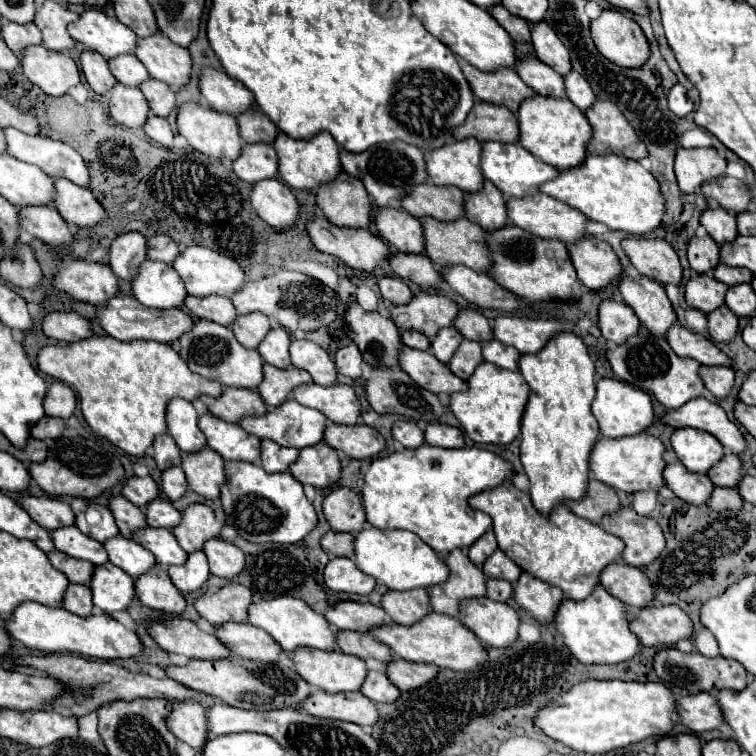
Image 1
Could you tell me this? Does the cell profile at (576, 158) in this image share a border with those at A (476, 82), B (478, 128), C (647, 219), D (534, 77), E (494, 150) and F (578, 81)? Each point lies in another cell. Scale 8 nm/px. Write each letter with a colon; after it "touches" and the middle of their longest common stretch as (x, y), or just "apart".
A: touches (523, 101)
B: touches (518, 127)
C: touches (575, 167)
D: touches (551, 96)
E: touches (538, 158)
F: touches (576, 105)

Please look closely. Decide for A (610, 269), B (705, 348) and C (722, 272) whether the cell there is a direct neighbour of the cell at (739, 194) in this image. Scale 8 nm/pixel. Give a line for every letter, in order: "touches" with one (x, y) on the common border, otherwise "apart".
A: apart
B: apart
C: apart

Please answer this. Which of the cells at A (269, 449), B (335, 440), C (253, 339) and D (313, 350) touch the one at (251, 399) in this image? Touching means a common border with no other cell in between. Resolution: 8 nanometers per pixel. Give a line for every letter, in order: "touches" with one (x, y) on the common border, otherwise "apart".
A: apart
B: apart
C: apart
D: apart

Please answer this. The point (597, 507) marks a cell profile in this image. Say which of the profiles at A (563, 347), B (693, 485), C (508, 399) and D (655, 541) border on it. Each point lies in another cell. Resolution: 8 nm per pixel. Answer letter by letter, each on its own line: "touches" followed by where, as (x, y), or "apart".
A: touches (583, 497)
B: apart
C: apart
D: touches (610, 514)

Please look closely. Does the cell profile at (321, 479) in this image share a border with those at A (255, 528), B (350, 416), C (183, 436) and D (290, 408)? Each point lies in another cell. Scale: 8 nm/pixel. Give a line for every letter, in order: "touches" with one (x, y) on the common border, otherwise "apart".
A: touches (296, 478)
B: apart
C: apart
D: touches (311, 446)

